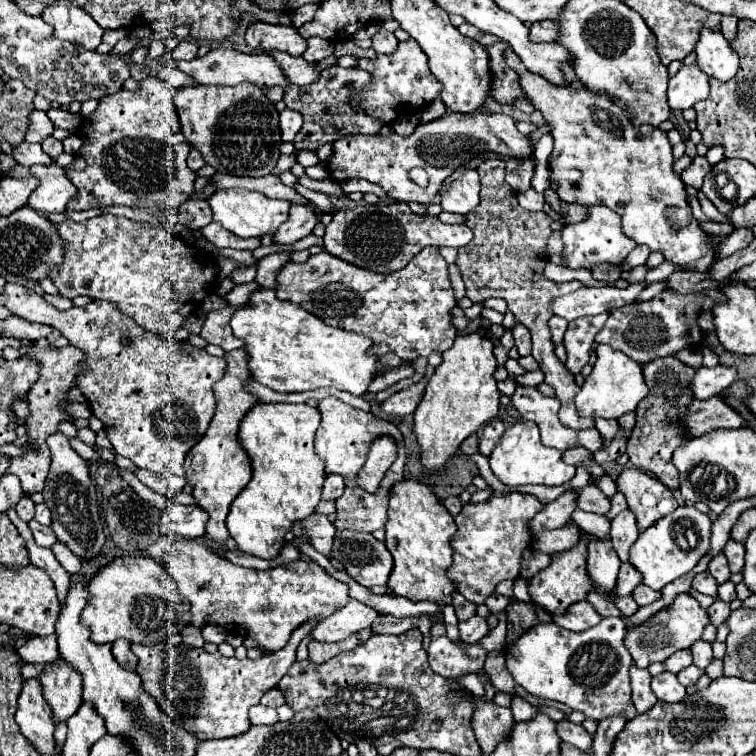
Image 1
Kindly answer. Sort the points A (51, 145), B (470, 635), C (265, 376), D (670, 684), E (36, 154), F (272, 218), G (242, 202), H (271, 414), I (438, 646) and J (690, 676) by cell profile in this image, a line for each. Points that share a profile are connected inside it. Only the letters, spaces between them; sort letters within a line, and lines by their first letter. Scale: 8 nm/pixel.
A
B
C
D
E
F G
H
I
J

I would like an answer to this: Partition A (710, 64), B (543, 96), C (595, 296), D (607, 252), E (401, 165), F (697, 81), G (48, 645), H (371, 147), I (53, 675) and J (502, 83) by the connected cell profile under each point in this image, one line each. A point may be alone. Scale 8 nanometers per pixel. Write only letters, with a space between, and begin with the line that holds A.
A
B
C
D
E H
F
G
I
J

